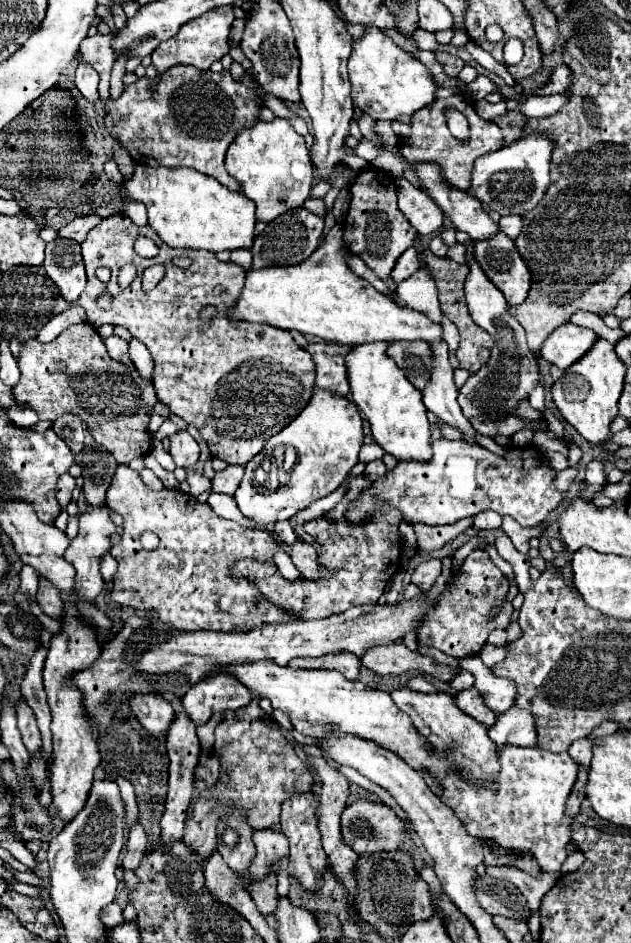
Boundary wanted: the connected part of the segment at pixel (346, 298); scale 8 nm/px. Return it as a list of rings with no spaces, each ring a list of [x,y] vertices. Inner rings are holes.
[[[336,224],[330,232],[326,242],[302,264],[296,266],[274,266],[274,268],[260,268],[260,270],[248,270],[246,282],[240,292],[240,298],[236,304],[228,310],[228,320],[238,326],[240,322],[254,322],[254,324],[270,324],[280,330],[298,330],[302,334],[318,336],[326,342],[338,342],[338,344],[364,344],[364,342],[394,342],[394,340],[424,340],[432,342],[436,338],[442,338],[442,326],[436,326],[434,322],[428,322],[424,314],[400,308],[392,298],[376,292],[364,278],[356,276],[348,266],[344,258],[345,247],[343,241],[344,225]]]

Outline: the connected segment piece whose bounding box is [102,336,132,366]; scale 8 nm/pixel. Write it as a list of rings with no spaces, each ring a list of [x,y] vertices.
[[[110,336],[110,338],[104,338],[102,342],[108,348],[108,354],[112,354],[112,358],[122,362],[124,366],[132,366],[132,360],[128,358],[128,342],[126,340],[122,340],[118,336]]]

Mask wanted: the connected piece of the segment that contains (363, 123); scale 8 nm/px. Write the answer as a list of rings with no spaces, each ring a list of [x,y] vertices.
[[[362,114],[362,118],[360,118],[360,122],[358,122],[358,126],[360,126],[360,132],[362,132],[362,136],[364,138],[370,138],[370,140],[380,140],[378,136],[376,136],[376,132],[374,132],[374,120],[372,118],[368,118],[366,114]]]

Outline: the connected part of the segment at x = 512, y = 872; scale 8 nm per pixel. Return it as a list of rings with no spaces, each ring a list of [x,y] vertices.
[[[486,866],[486,874],[492,878],[502,878],[502,880],[516,884],[518,890],[524,894],[524,898],[528,900],[530,914],[540,910],[544,894],[556,884],[556,880],[560,876],[560,874],[548,874],[548,872],[530,876],[518,868],[510,868],[510,866]]]

